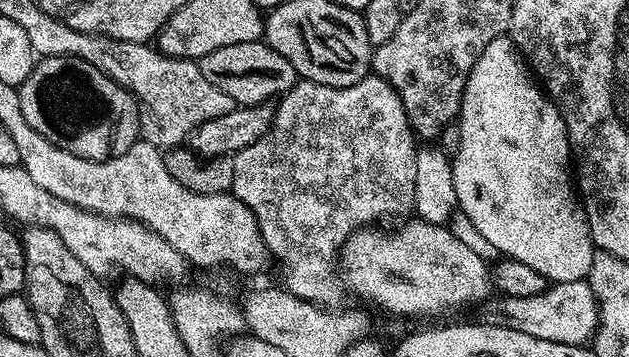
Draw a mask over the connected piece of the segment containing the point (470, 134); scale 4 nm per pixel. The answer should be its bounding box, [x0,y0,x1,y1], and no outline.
[450,37,594,283]

